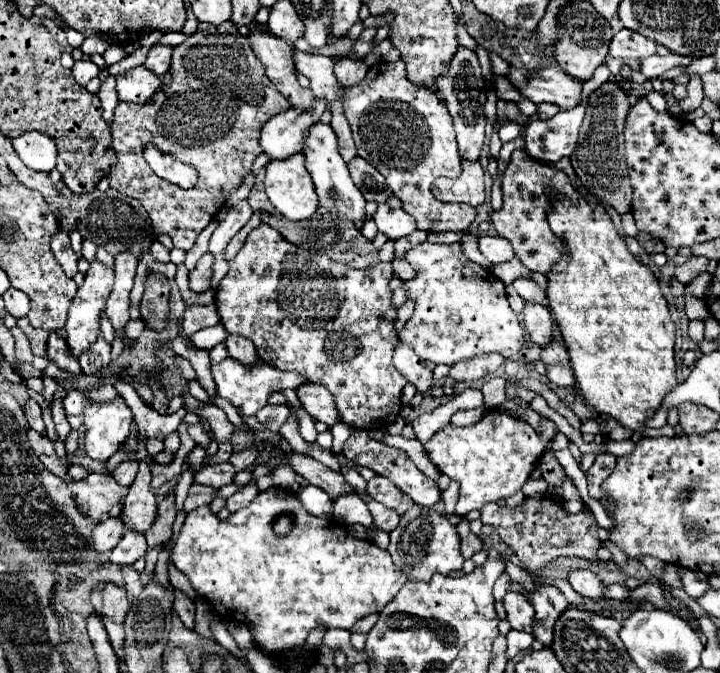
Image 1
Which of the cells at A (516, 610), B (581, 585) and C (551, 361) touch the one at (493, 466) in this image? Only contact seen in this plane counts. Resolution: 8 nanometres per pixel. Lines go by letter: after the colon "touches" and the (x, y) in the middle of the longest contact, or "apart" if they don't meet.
A: apart
B: apart
C: apart

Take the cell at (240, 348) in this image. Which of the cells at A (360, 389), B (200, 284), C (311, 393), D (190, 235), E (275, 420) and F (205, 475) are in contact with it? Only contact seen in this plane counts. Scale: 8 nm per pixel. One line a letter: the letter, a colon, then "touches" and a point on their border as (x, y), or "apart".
A: touches (248, 340)
B: apart
C: apart
D: apart
E: apart
F: apart

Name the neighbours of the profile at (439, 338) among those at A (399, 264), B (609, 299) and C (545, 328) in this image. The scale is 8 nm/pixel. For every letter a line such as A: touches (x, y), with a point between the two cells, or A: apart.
A: touches (410, 266)
B: apart
C: touches (521, 324)

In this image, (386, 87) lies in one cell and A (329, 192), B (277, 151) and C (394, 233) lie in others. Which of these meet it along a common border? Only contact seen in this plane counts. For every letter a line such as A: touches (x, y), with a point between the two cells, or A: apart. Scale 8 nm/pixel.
A: touches (354, 183)
B: touches (324, 100)
C: touches (410, 216)

